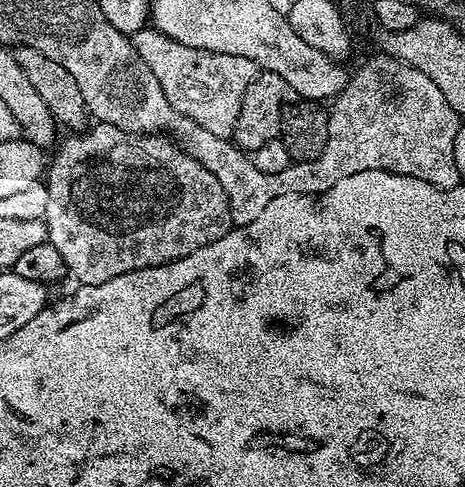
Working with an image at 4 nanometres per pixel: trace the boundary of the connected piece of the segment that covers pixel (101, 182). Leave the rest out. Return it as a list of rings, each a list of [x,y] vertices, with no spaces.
[[[99,122],[93,123],[87,130],[79,134],[69,135],[69,140],[64,145],[61,143],[61,160],[51,161],[50,167],[46,172],[46,187],[48,197],[46,198],[46,210],[42,217],[48,225],[48,243],[62,254],[67,275],[73,276],[77,285],[101,284],[110,282],[110,278],[118,278],[127,272],[142,270],[143,268],[153,268],[159,264],[171,264],[174,260],[181,260],[184,256],[189,256],[194,250],[206,246],[215,240],[217,236],[228,231],[230,227],[230,209],[228,207],[228,196],[222,190],[222,182],[210,174],[202,162],[198,162],[189,152],[183,151],[179,144],[173,142],[164,134],[141,134],[139,132],[127,132],[118,126],[110,126]]]

